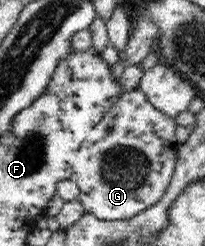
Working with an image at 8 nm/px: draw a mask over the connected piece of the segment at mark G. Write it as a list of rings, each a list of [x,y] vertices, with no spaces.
[[[139,88],[123,92],[99,121],[99,125],[88,133],[78,152],[72,179],[80,189],[77,199],[81,202],[85,214],[94,215],[101,221],[124,220],[135,217],[156,204],[171,183],[180,144],[173,117],[157,111]]]

